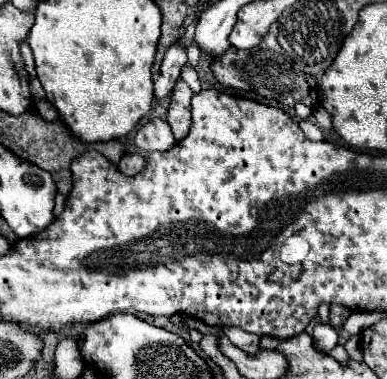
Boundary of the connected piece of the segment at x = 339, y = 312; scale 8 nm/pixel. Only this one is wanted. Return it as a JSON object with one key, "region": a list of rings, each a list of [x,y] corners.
{"region":[[[338,304],[330,306],[330,324],[334,328],[340,328],[342,322],[344,322],[344,318],[348,318],[348,314],[350,314],[350,310],[346,306],[338,306]]]}

